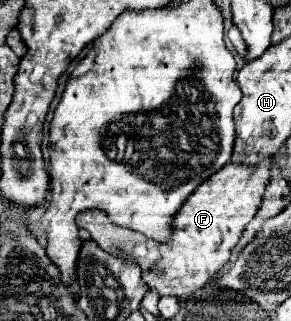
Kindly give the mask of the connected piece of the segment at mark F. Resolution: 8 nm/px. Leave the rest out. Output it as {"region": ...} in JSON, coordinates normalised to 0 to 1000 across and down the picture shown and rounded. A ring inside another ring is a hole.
{"region":[[[911,498],[876,517],[849,511],[773,511],[753,536],[739,536],[636,636],[615,648],[608,673],[595,673],[595,735],[567,760],[540,760],[485,723],[457,723],[450,710],[416,710],[375,685],[368,660],[292,654],[265,673],[265,698],[306,717],[313,741],[368,785],[388,773],[430,779],[450,804],[464,804],[485,829],[491,872],[512,903],[533,903],[546,922],[601,922],[643,928],[677,897],[704,891],[718,866],[732,866],[787,810],[794,773],[814,760],[835,710],[876,673],[897,642],[911,579],[931,561],[938,505]]]}

